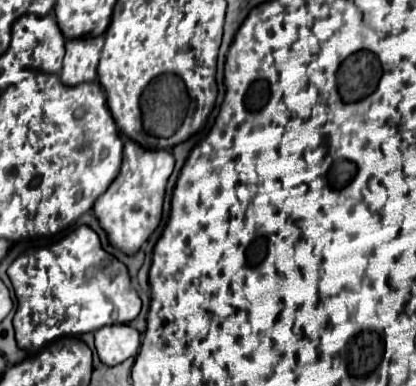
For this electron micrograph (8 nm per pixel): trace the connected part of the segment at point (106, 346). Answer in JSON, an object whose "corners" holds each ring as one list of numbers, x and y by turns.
{"corners":[[127,324,103,326,95,332,95,348,103,364,117,366,123,360,137,356,141,346,141,334]]}

